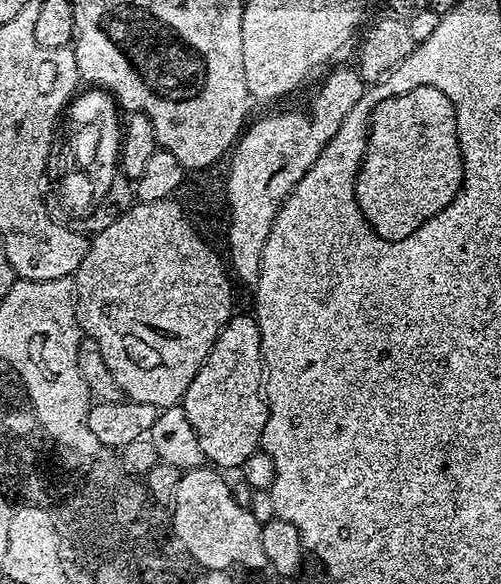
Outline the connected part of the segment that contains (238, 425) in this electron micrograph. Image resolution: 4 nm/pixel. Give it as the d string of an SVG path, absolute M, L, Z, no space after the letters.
M253 315L231 316L206 364L192 378L192 386L188 386L180 407L188 414L188 422L192 422L192 430L200 438L200 447L215 469L241 469L252 453L259 451L268 401L264 395L262 335Z

